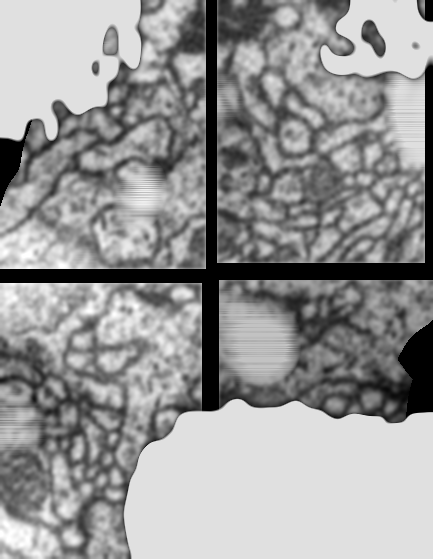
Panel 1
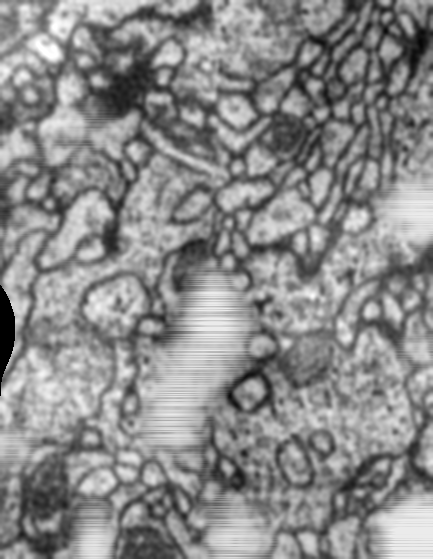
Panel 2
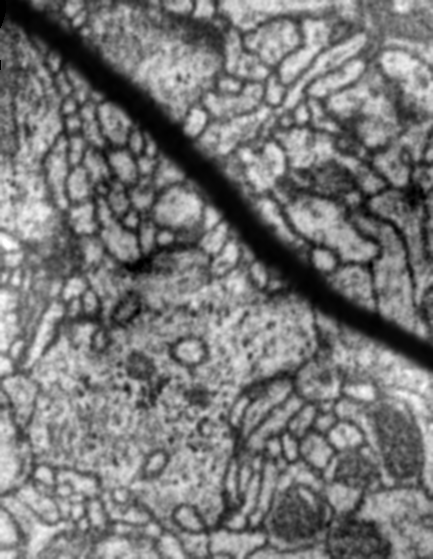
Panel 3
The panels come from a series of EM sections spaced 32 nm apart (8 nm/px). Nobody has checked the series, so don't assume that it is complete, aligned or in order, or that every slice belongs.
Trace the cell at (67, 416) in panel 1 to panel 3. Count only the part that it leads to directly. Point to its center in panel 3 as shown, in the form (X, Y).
(299, 424)

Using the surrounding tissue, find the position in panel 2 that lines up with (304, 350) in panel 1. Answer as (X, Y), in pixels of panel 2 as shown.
(317, 279)

